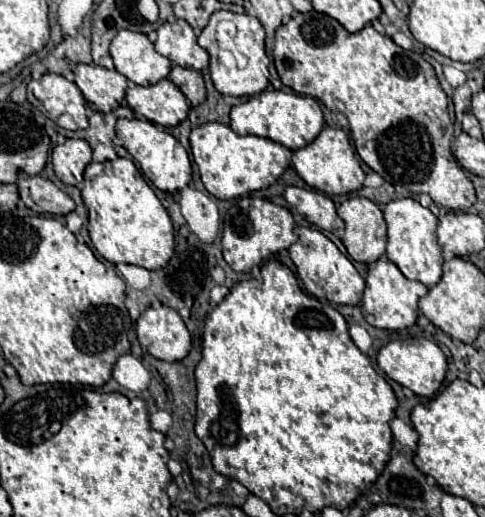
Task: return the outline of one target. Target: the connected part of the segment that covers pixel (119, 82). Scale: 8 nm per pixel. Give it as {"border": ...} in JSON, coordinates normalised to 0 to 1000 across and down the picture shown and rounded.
{"border":[[[161,124],[153,159],[169,174],[177,197],[198,217],[231,217],[256,190],[264,151],[243,135],[219,135],[194,124]]]}

